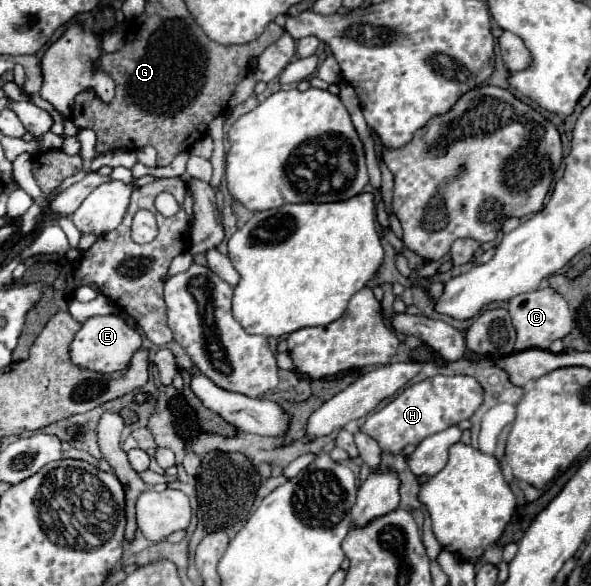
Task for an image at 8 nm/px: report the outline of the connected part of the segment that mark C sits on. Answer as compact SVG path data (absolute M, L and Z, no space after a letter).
M551 287L515 295L513 299L509 299L507 309L511 313L511 321L513 321L515 331L517 331L517 341L515 341L517 351L531 349L531 347L549 349L549 345L555 339L563 339L571 331L571 325L573 325L573 317L569 313L567 301L557 291L553 291Z

